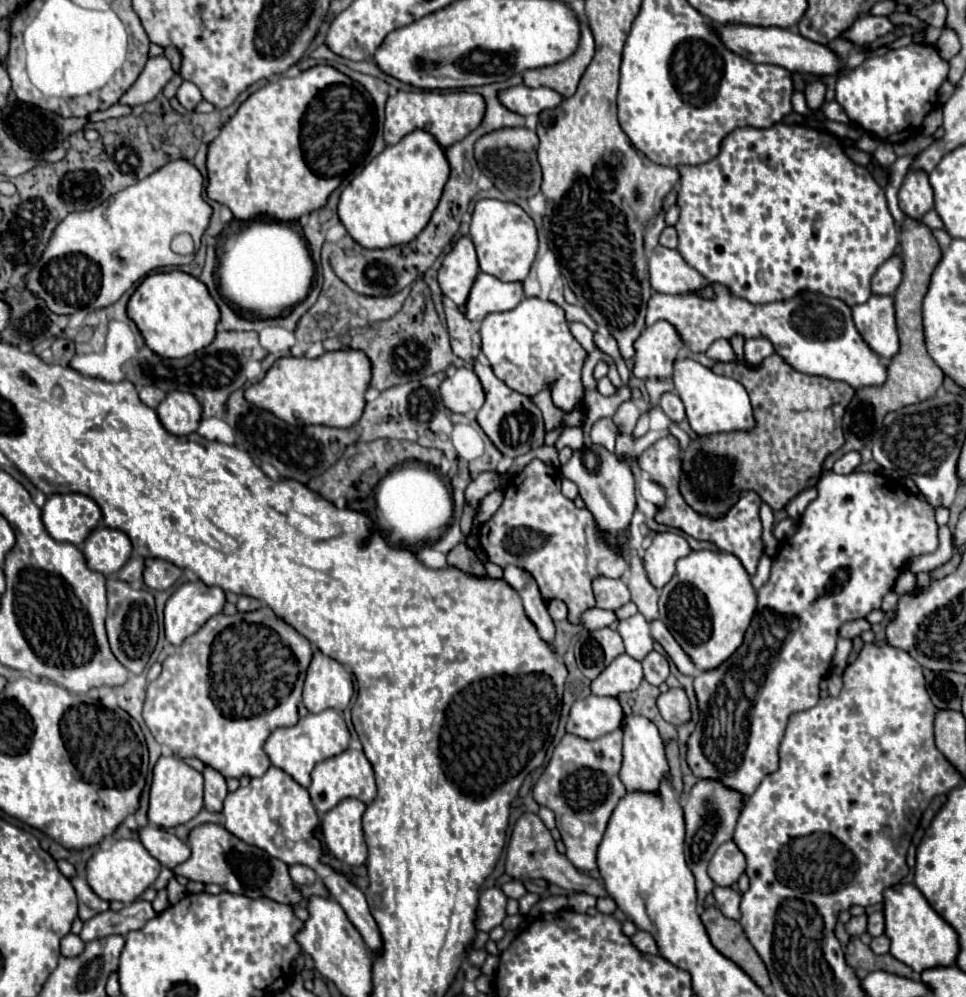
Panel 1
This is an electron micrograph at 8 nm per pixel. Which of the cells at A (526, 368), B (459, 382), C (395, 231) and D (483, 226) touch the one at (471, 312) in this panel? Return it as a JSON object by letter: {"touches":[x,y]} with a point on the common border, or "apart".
{"A":{"touches":[502,311]},"B":"apart","C":"apart","D":{"touches":[500,279]}}

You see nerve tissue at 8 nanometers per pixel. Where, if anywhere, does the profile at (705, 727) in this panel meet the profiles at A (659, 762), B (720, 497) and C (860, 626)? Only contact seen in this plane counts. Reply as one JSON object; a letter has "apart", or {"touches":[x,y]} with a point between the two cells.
{"A":"apart","B":{"touches":[819,479]},"C":{"touches":[849,621]}}

